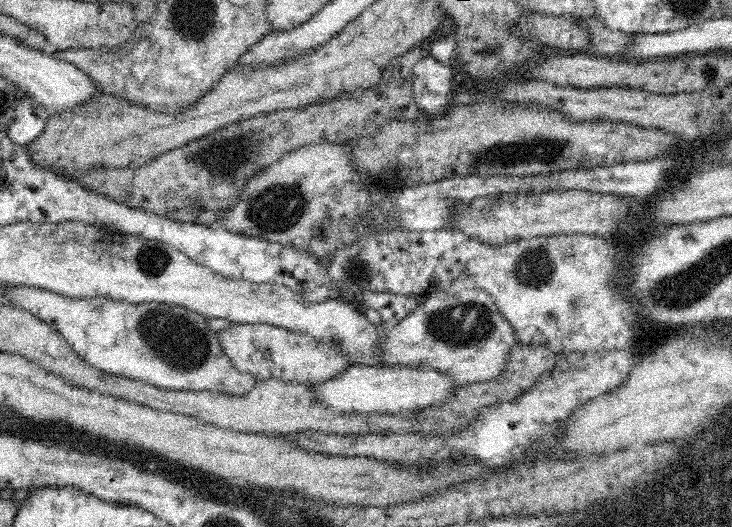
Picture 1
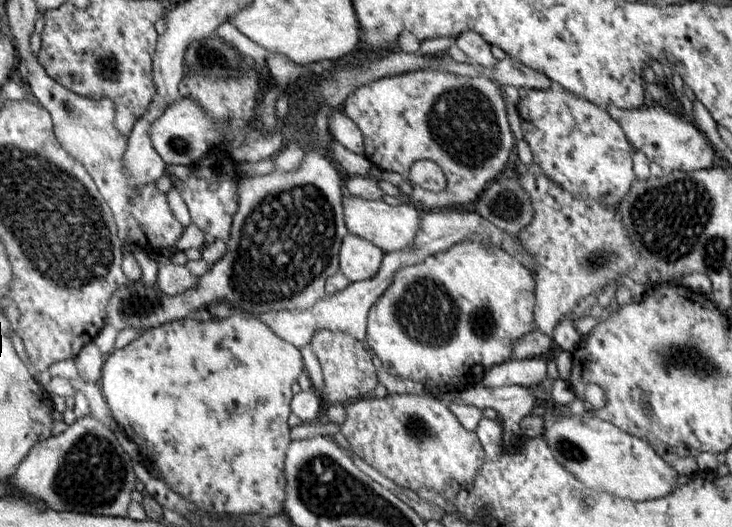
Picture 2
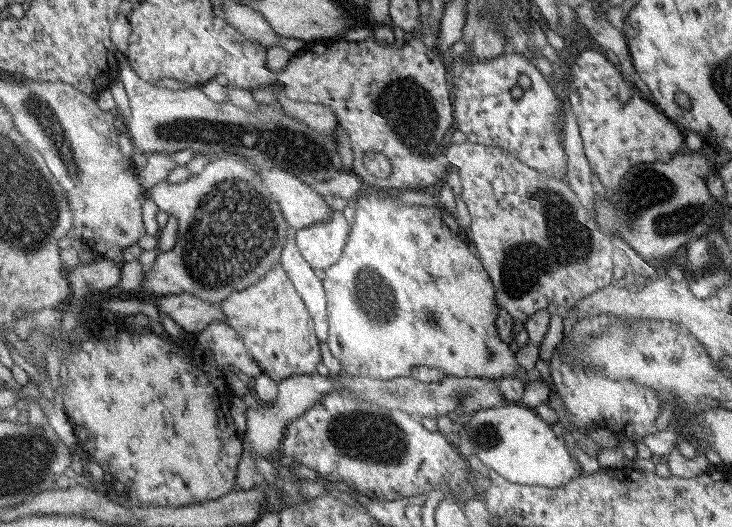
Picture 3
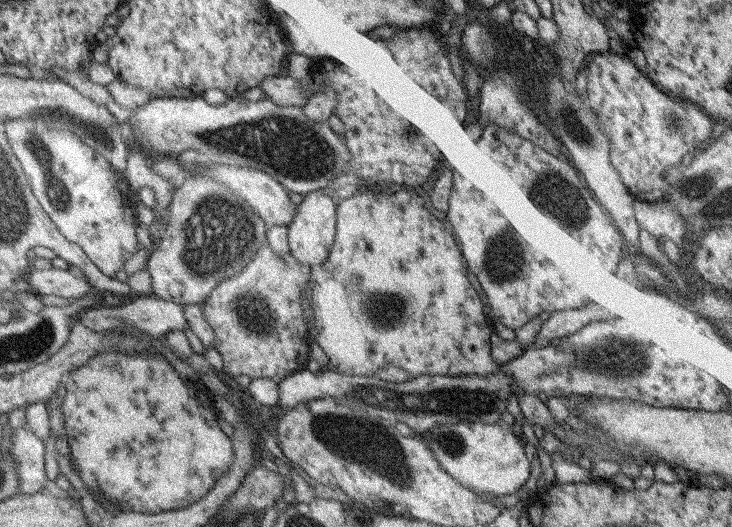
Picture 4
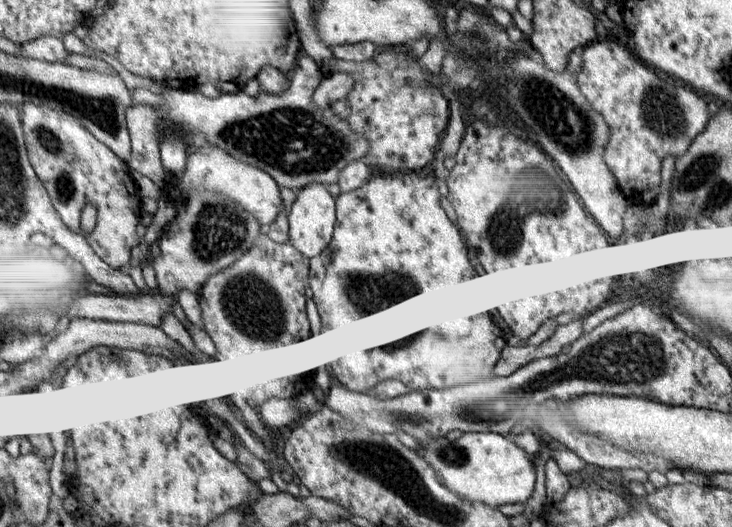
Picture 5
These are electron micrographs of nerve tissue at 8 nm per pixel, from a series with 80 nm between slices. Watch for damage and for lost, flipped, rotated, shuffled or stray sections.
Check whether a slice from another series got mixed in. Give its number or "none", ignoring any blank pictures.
1

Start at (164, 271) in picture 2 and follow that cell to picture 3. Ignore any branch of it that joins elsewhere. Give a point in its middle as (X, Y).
(94, 277)

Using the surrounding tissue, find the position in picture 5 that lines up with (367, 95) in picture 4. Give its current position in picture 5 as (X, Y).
(369, 84)

